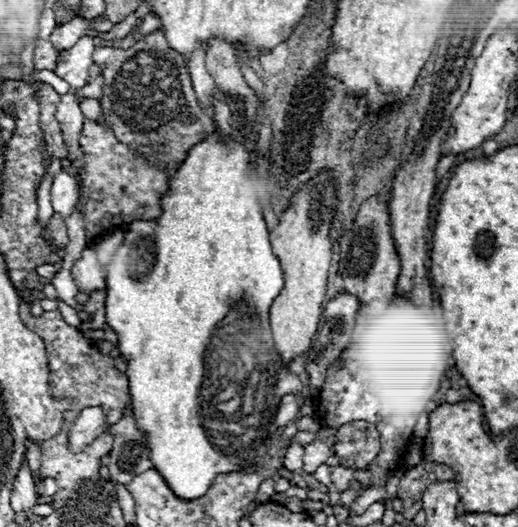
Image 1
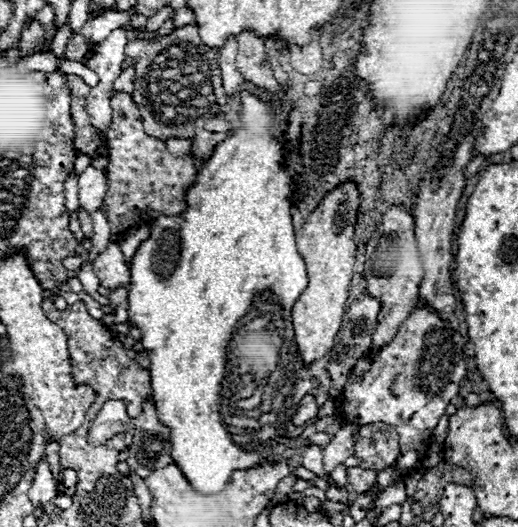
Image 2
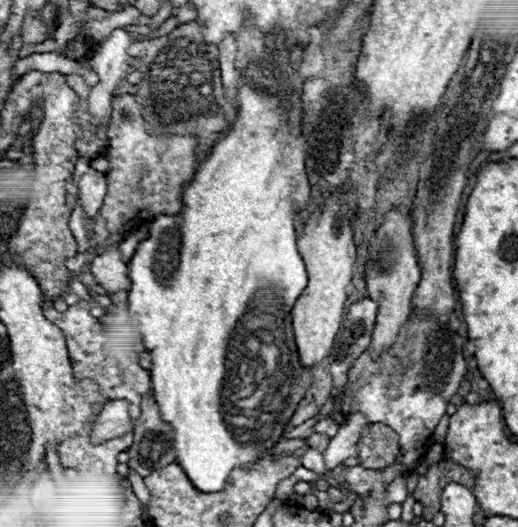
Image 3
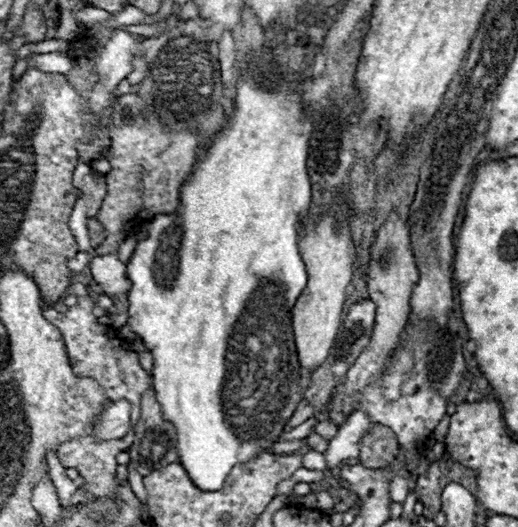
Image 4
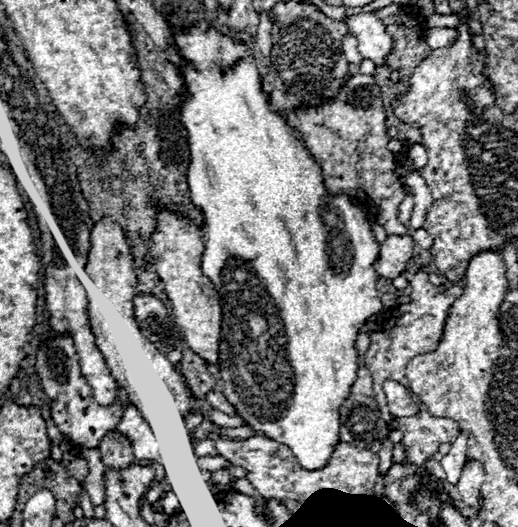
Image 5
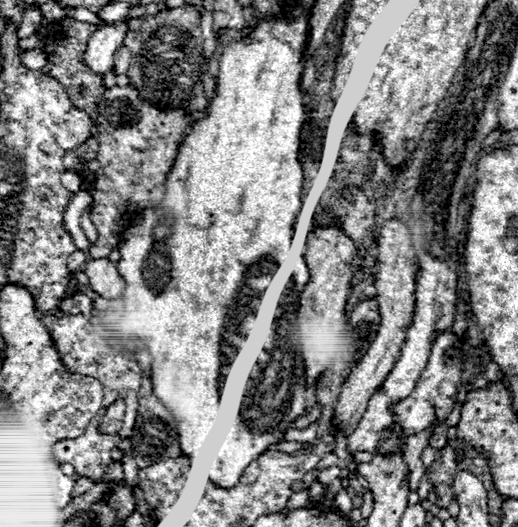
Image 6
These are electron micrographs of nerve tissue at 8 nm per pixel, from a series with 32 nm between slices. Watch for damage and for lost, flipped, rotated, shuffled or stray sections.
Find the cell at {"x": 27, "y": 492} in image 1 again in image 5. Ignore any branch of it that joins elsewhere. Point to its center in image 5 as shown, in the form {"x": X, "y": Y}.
{"x": 473, "y": 476}

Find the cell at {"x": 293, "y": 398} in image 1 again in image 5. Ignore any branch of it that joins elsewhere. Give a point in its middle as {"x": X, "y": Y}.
{"x": 217, "y": 402}

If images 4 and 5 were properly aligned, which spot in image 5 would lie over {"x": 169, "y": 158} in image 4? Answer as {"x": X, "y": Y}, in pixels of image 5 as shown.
{"x": 328, "y": 141}

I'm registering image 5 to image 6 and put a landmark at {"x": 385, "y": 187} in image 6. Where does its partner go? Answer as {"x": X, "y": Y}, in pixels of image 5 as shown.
{"x": 113, "y": 189}

